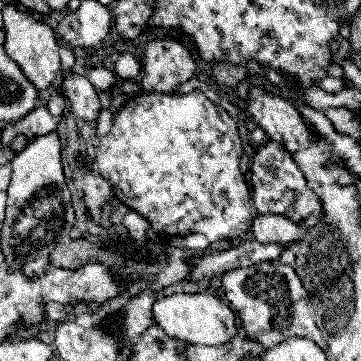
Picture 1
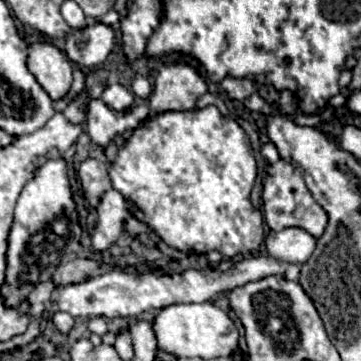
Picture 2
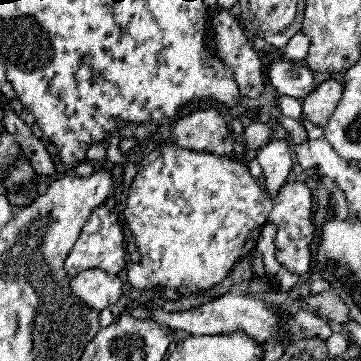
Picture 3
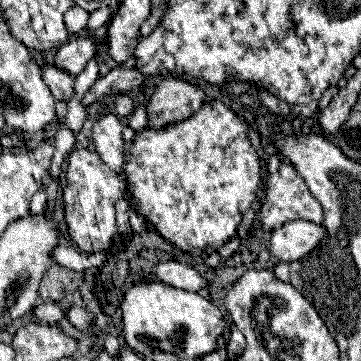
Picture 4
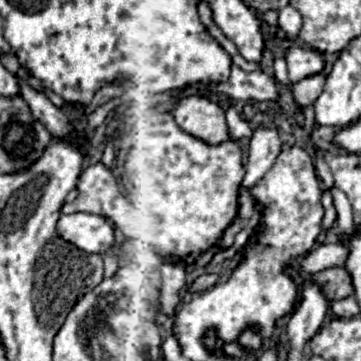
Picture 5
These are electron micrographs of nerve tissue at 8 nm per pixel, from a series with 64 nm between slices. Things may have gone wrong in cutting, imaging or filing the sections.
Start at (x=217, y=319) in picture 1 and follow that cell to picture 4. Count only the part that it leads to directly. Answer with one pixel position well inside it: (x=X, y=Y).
(x=153, y=313)

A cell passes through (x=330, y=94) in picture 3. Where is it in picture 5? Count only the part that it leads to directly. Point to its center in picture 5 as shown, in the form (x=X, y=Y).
(x=304, y=93)

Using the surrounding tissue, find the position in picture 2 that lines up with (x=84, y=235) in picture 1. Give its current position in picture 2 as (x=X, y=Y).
(x=96, y=250)

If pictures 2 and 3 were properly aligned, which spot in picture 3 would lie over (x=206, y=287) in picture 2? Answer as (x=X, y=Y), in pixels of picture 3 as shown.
(x=187, y=326)

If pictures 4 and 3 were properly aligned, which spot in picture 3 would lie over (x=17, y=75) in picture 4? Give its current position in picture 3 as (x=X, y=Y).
(x=359, y=100)

